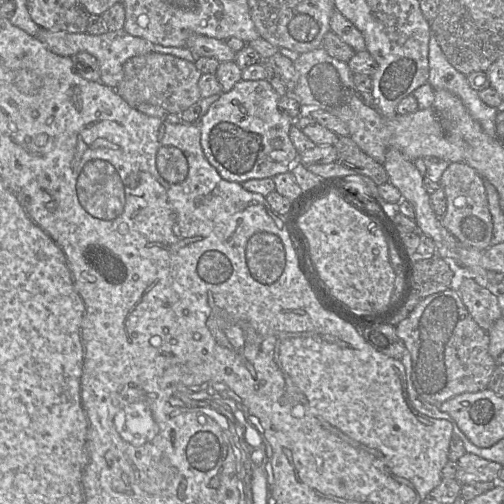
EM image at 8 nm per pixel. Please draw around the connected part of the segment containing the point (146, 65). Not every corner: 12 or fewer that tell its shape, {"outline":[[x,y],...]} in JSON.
{"outline":[[149,52],[128,59],[115,91],[181,115],[201,99],[195,64]]}

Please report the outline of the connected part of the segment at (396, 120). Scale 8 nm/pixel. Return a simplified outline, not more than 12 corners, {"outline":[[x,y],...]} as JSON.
{"outline":[[323,47],[294,61],[293,96],[343,121],[383,164],[464,162],[436,111],[385,118]]}

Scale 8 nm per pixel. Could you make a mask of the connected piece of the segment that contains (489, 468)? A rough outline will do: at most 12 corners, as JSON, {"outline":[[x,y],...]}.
{"outline":[[466,452],[455,479],[497,481],[502,465]]}

